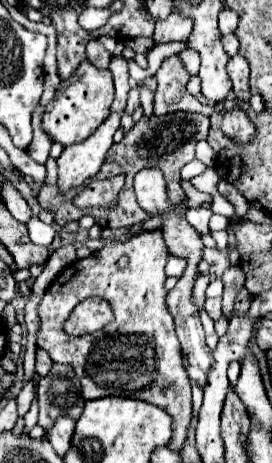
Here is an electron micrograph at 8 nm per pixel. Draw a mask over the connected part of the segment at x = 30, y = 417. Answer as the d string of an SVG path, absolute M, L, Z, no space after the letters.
M34 398L29 411L24 416L25 428L23 429L22 434L28 435L30 430L37 424L38 413L39 413L38 400L37 398Z

